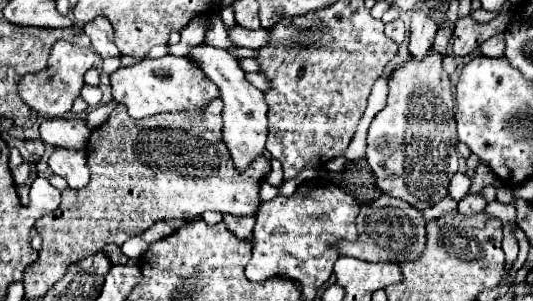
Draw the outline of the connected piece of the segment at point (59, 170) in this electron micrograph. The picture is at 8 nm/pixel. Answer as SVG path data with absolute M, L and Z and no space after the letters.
M55 149L49 157L49 167L55 175L61 175L69 189L83 189L89 183L89 167L85 151Z

